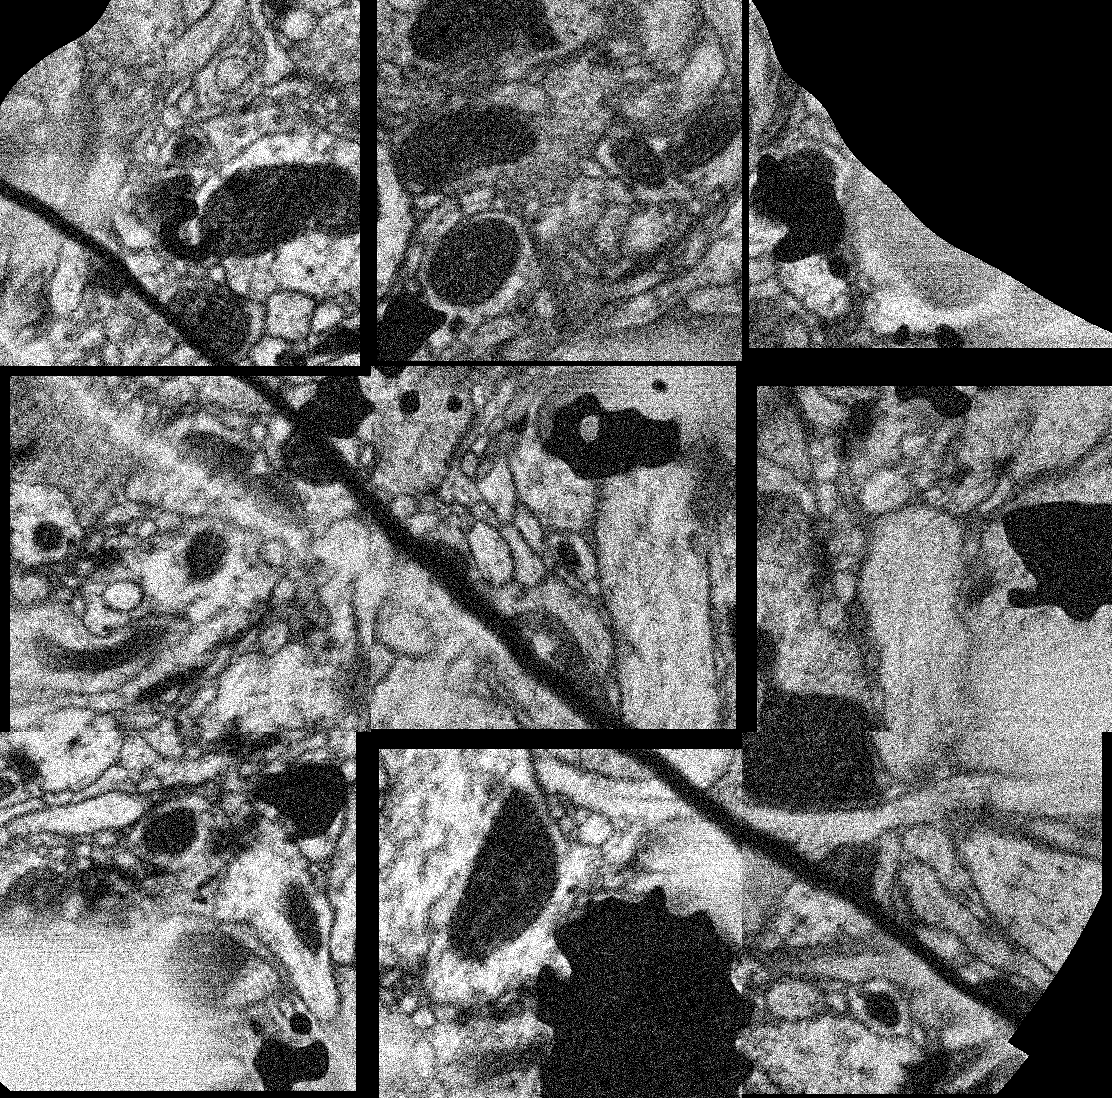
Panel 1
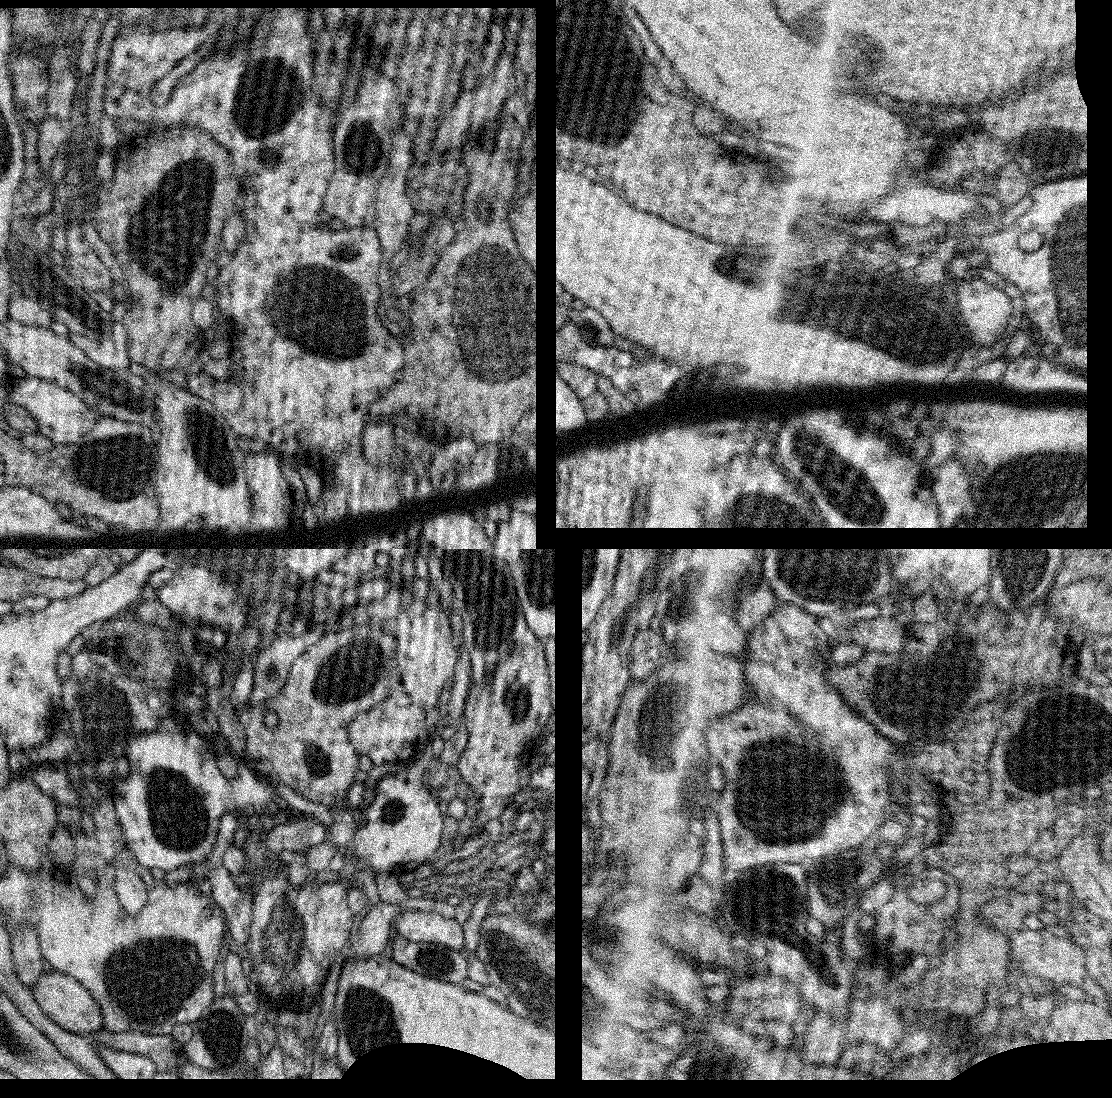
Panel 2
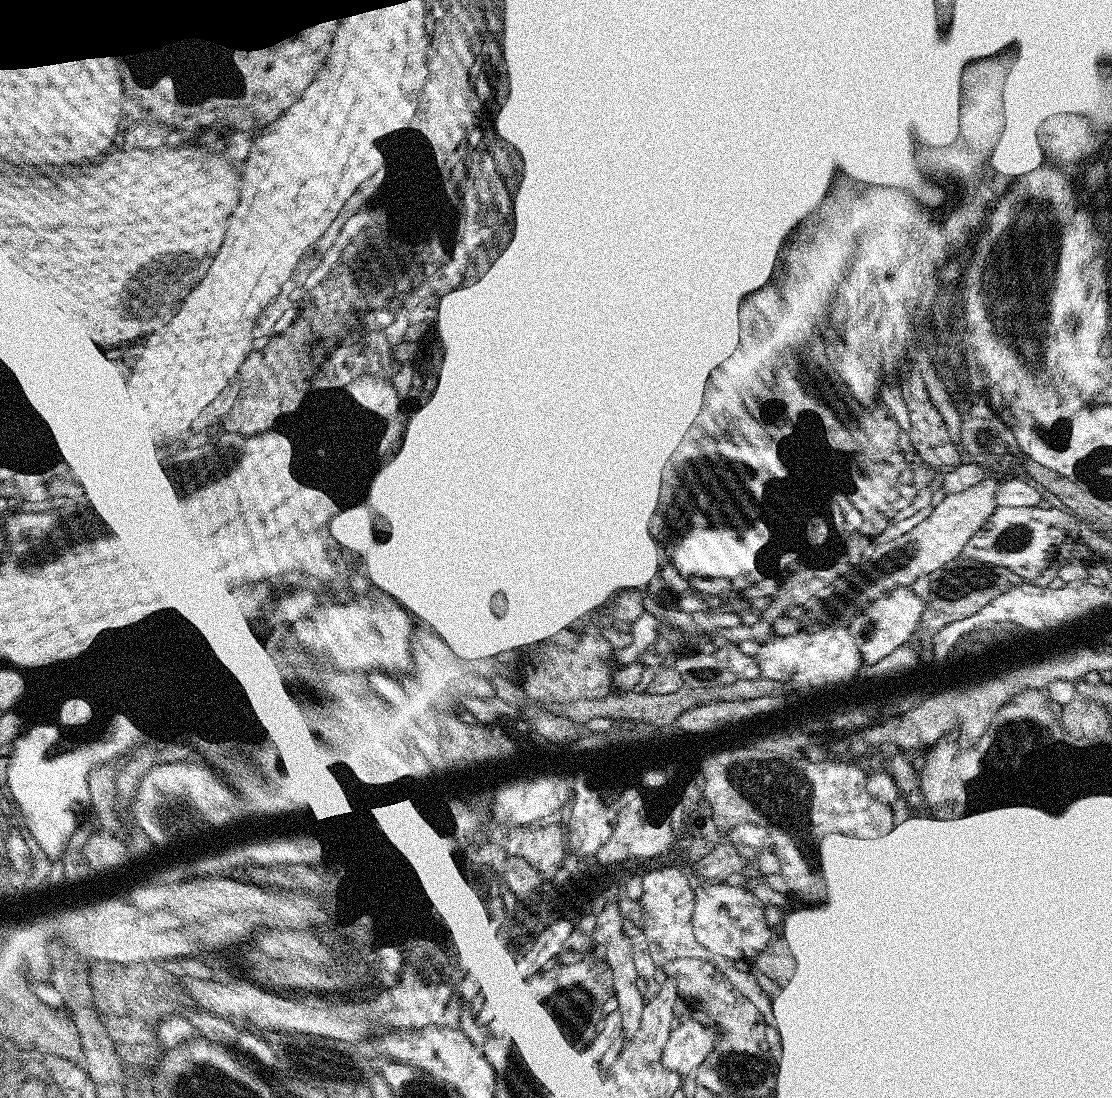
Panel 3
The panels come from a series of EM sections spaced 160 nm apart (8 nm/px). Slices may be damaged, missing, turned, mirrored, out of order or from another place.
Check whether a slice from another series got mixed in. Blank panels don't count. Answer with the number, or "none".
none

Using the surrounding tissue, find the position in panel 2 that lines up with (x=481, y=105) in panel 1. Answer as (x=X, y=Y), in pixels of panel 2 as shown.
(x=980, y=699)

